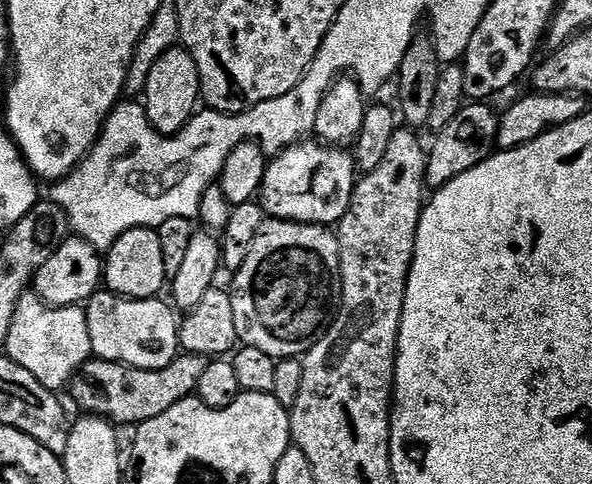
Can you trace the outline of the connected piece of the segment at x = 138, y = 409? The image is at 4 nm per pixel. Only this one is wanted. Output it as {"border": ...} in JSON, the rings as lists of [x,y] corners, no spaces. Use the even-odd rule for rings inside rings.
{"border":[[[180,352],[169,367],[160,369],[138,369],[123,363],[92,359],[71,376],[69,394],[83,408],[84,414],[105,417],[116,427],[138,427],[149,419],[157,419],[157,415],[165,415],[169,407],[192,396],[207,363],[208,358],[185,352]]]}

